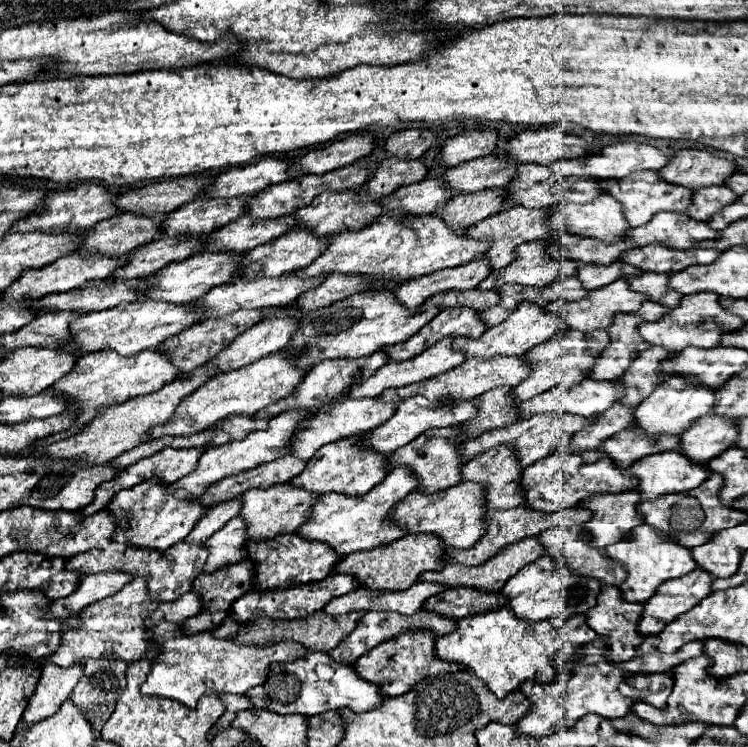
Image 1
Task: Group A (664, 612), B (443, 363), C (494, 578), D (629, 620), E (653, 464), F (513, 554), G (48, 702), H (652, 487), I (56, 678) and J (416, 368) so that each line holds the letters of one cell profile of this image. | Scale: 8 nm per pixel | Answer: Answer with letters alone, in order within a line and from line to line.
A
B J
C F
D
E H
G I

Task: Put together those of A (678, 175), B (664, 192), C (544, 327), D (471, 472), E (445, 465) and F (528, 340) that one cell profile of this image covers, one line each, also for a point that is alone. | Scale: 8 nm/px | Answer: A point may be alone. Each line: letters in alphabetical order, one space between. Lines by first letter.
A
B
C F
D
E

